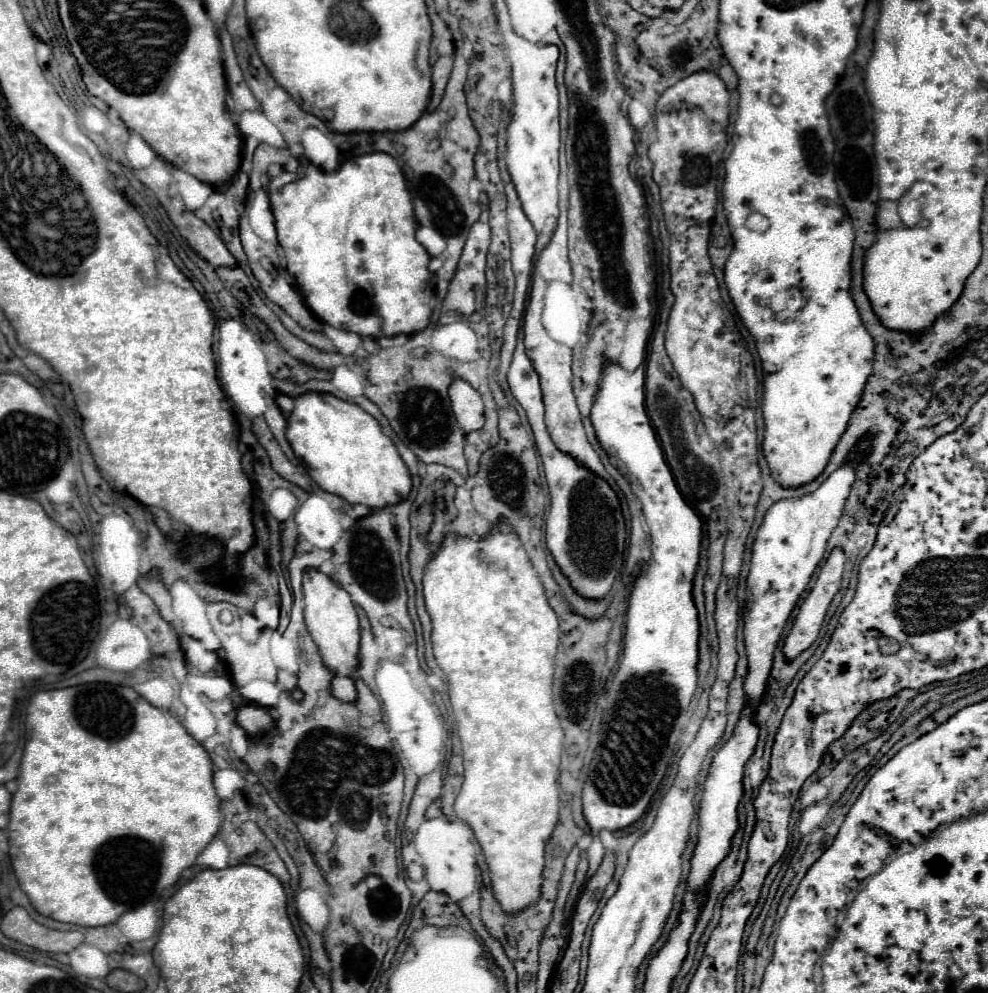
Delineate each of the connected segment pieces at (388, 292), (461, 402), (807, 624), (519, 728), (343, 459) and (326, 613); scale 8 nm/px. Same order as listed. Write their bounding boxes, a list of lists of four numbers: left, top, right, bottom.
[[269,153,431,339],[449,381,485,433],[783,549,845,659],[423,525,563,915],[287,393,413,509],[303,571,359,703]]

